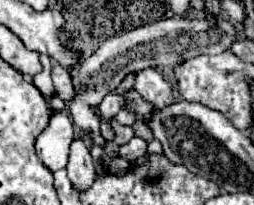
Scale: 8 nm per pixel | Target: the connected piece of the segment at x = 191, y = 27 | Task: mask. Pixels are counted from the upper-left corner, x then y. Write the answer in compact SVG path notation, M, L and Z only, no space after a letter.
M178 16L134 28L118 36L110 36L92 56L84 58L80 66L74 68L72 82L76 88L76 98L70 102L70 116L78 128L92 132L94 144L104 146L104 138L100 136L100 120L92 112L92 106L98 106L108 92L118 88L126 74L140 72L150 66L152 68L176 66L200 54L220 54L228 50L236 38L238 38L238 30L228 20L212 22L206 18L178 18Z

